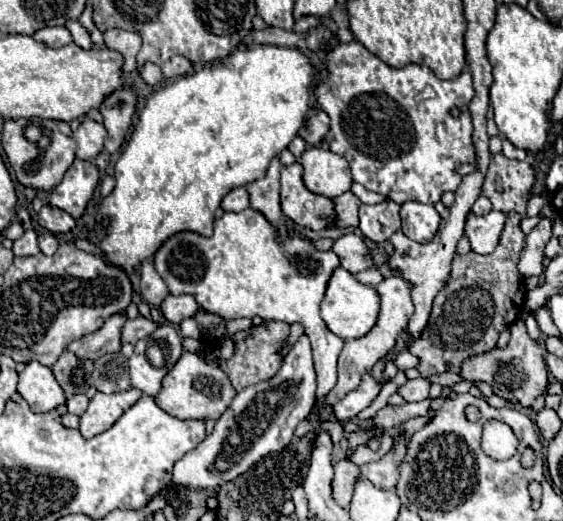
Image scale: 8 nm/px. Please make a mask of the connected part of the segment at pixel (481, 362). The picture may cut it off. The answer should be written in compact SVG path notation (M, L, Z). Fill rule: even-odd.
M515 322L511 326L511 340L507 348L497 348L493 354L483 354L481 358L469 358L461 368L461 376L465 380L483 380L493 386L493 392L509 402L517 400L521 406L533 406L539 394L545 394L547 376L545 376L545 358L543 344L529 338L525 322Z

